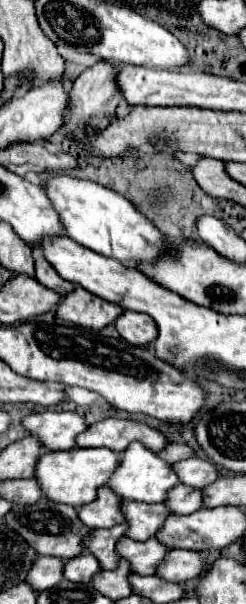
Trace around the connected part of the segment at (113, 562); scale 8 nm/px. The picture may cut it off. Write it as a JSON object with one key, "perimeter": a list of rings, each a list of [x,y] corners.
{"perimeter":[[[123,522],[113,528],[107,528],[107,530],[89,530],[89,534],[85,536],[83,546],[99,560],[101,570],[113,570],[117,566],[119,556],[115,552],[115,544],[123,536],[125,530],[127,530],[127,526]]]}

